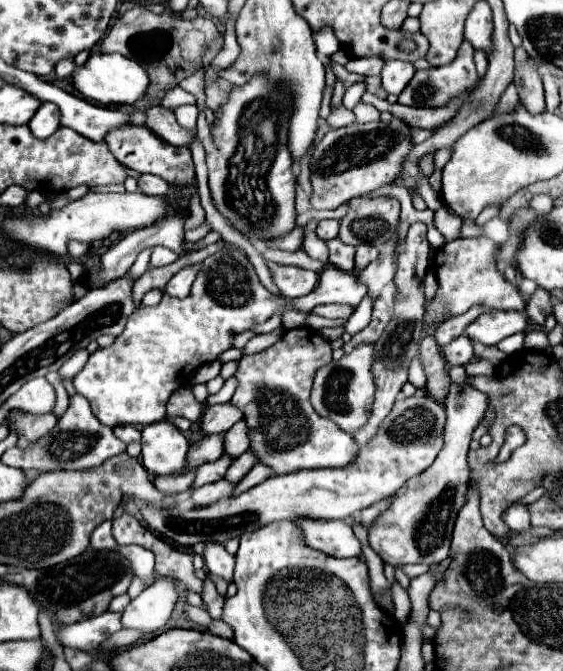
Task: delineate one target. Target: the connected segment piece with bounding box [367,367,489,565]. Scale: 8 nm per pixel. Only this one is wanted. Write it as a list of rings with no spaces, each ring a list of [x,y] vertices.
[[[451,367],[449,371],[451,387],[449,397],[445,399],[447,425],[445,425],[445,445],[437,455],[435,463],[423,473],[407,481],[403,495],[397,495],[389,507],[371,521],[367,527],[367,537],[371,549],[391,565],[403,563],[439,563],[449,555],[451,533],[459,509],[465,505],[465,491],[469,483],[471,469],[467,465],[467,451],[475,427],[483,421],[487,411],[485,393],[471,389],[467,385],[467,373],[463,367]]]

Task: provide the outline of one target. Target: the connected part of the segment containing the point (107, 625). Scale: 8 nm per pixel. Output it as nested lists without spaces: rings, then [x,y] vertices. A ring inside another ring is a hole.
[[[105,611],[97,617],[83,619],[79,623],[67,625],[57,633],[57,641],[61,647],[71,647],[77,651],[89,651],[93,653],[99,649],[99,645],[115,631],[123,629],[121,625],[121,613]]]

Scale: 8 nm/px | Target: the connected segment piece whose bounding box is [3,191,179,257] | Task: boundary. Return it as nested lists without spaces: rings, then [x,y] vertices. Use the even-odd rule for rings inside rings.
[[[89,191],[85,197],[71,201],[69,205],[65,205],[61,211],[51,211],[49,215],[41,215],[41,217],[9,217],[3,223],[5,233],[15,239],[21,245],[31,245],[35,249],[41,251],[49,251],[57,257],[67,255],[67,243],[71,239],[77,239],[81,243],[91,243],[95,239],[105,239],[109,237],[113,231],[119,233],[129,233],[135,229],[143,229],[149,227],[153,223],[157,223],[159,219],[171,215],[173,211],[179,211],[177,205],[165,201],[163,197],[149,197],[143,193],[93,193]]]

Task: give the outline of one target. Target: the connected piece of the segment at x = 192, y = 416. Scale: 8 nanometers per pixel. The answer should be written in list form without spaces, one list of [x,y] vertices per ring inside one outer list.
[[[187,387],[177,389],[167,403],[167,419],[187,417],[189,421],[197,421],[203,413],[203,403],[199,403]]]

